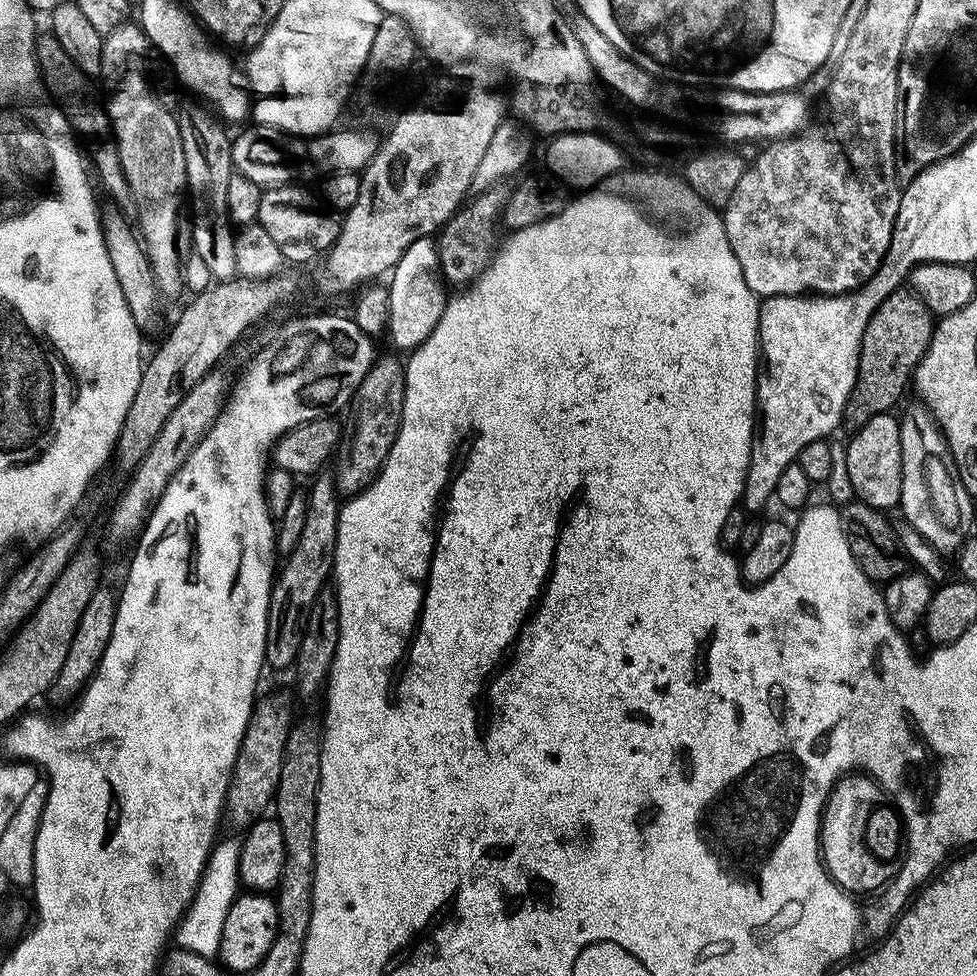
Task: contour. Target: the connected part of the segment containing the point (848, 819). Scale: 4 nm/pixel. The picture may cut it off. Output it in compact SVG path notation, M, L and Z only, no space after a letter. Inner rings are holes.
M867 774L841 776L820 814L820 858L829 878L849 894L879 893L894 875L893 865L875 857L867 849L864 837L867 818L882 804L885 796L884 789Z

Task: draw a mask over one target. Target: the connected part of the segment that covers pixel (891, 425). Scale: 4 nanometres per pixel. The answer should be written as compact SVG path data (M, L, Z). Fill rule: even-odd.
M885 414L870 418L851 437L848 453L844 456L844 468L852 483L855 495L872 508L881 510L895 509L902 494L902 438L900 422L895 415Z

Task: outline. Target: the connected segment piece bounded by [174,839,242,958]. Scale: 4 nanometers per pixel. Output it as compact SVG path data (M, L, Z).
M221 839L209 854L208 864L204 867L204 873L200 875L200 885L196 887L192 904L184 911L184 917L180 919L180 924L174 933L175 943L179 947L209 958L215 957L220 951L222 926L226 926L226 914L242 888L240 879L241 841L239 839L223 840Z

